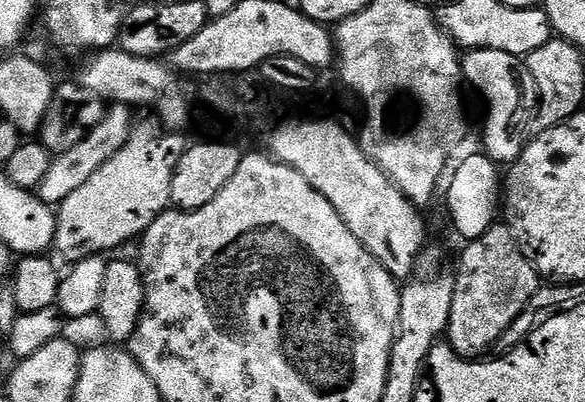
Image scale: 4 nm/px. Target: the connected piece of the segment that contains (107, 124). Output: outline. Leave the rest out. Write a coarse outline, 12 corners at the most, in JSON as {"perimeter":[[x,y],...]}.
{"perimeter":[[128,106],[52,160],[39,200],[58,207],[105,167],[133,128]]}

